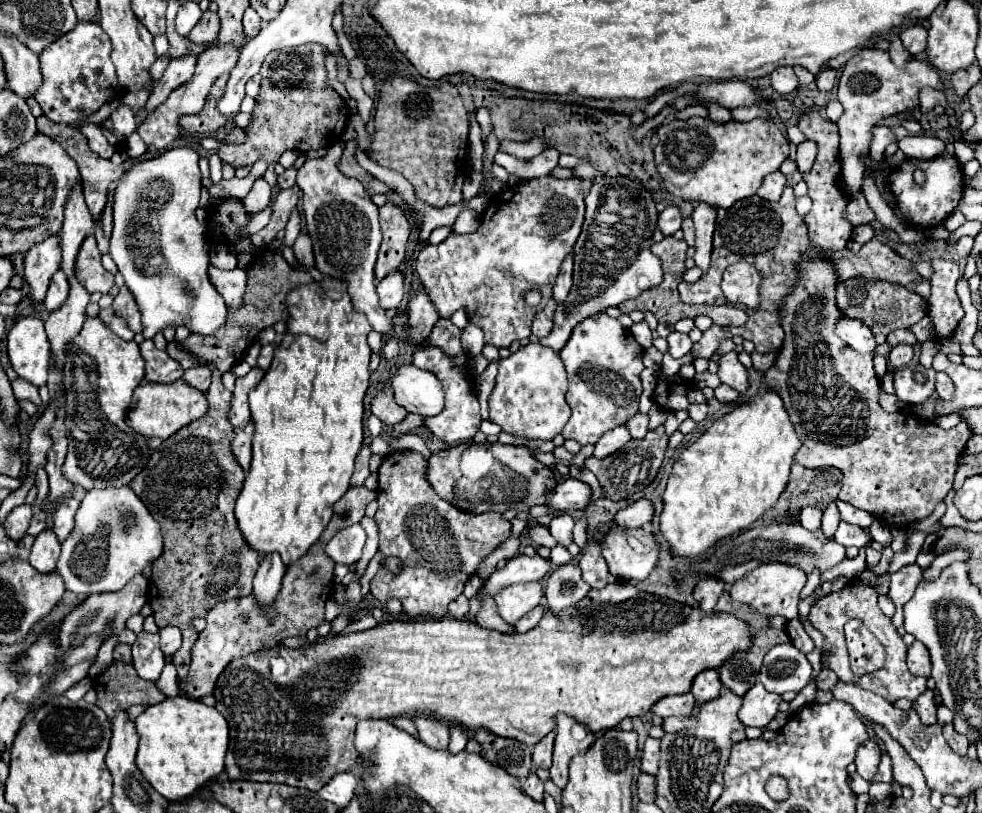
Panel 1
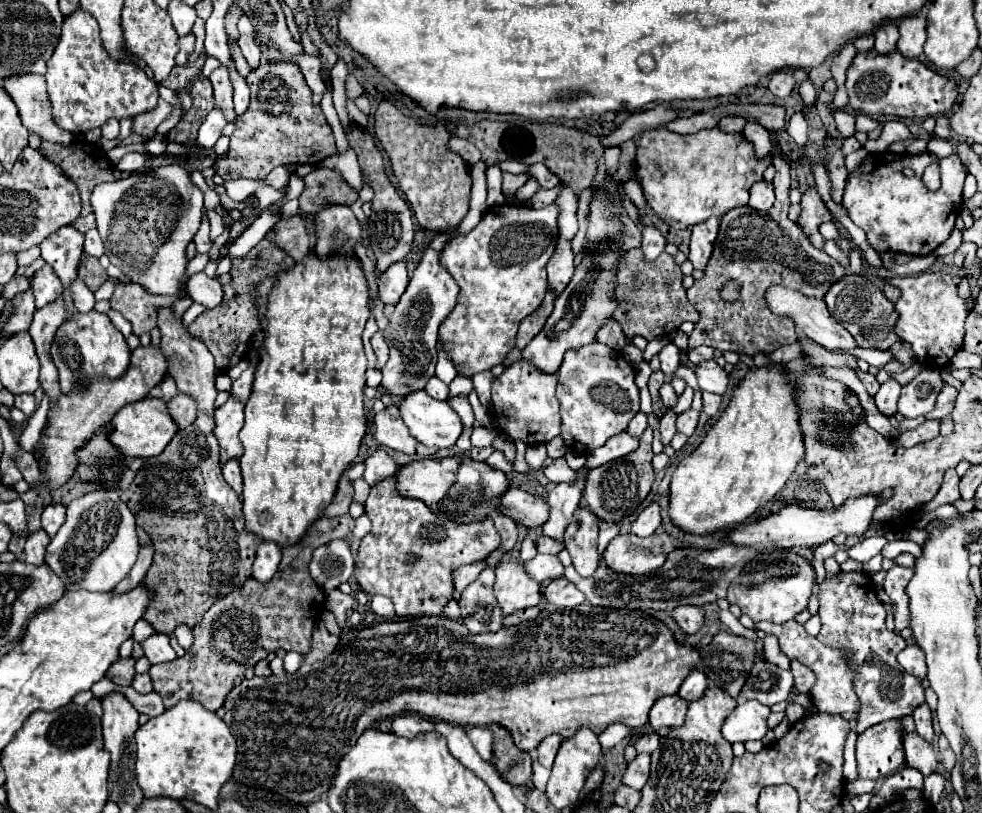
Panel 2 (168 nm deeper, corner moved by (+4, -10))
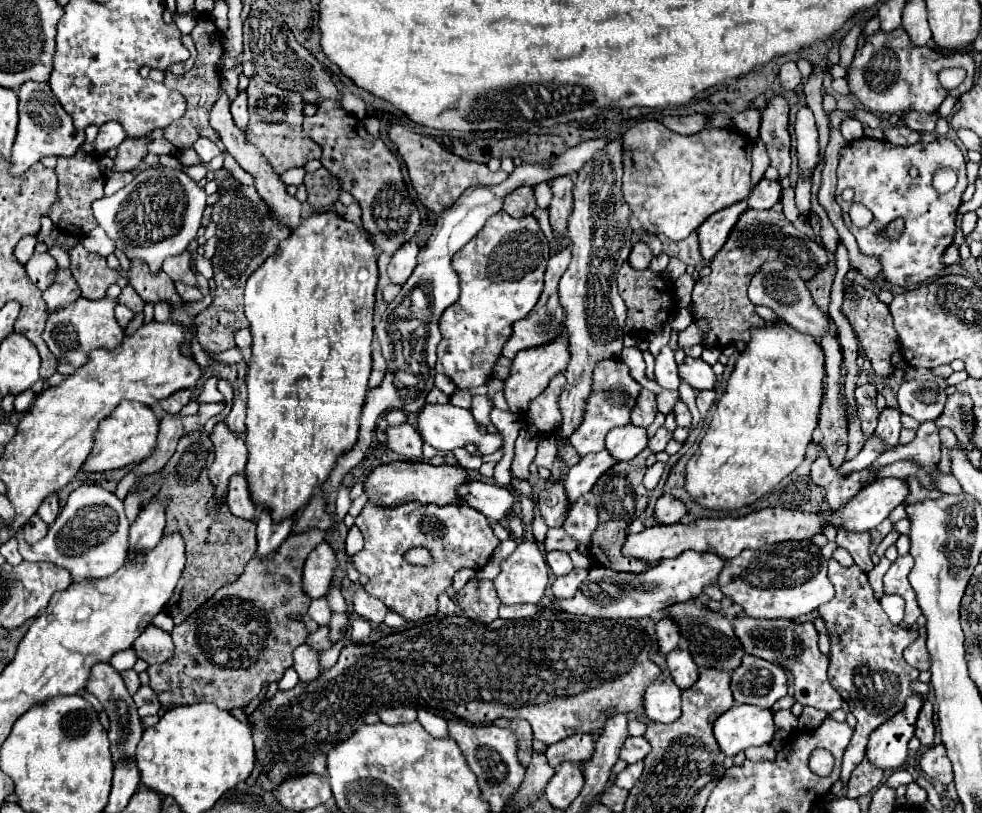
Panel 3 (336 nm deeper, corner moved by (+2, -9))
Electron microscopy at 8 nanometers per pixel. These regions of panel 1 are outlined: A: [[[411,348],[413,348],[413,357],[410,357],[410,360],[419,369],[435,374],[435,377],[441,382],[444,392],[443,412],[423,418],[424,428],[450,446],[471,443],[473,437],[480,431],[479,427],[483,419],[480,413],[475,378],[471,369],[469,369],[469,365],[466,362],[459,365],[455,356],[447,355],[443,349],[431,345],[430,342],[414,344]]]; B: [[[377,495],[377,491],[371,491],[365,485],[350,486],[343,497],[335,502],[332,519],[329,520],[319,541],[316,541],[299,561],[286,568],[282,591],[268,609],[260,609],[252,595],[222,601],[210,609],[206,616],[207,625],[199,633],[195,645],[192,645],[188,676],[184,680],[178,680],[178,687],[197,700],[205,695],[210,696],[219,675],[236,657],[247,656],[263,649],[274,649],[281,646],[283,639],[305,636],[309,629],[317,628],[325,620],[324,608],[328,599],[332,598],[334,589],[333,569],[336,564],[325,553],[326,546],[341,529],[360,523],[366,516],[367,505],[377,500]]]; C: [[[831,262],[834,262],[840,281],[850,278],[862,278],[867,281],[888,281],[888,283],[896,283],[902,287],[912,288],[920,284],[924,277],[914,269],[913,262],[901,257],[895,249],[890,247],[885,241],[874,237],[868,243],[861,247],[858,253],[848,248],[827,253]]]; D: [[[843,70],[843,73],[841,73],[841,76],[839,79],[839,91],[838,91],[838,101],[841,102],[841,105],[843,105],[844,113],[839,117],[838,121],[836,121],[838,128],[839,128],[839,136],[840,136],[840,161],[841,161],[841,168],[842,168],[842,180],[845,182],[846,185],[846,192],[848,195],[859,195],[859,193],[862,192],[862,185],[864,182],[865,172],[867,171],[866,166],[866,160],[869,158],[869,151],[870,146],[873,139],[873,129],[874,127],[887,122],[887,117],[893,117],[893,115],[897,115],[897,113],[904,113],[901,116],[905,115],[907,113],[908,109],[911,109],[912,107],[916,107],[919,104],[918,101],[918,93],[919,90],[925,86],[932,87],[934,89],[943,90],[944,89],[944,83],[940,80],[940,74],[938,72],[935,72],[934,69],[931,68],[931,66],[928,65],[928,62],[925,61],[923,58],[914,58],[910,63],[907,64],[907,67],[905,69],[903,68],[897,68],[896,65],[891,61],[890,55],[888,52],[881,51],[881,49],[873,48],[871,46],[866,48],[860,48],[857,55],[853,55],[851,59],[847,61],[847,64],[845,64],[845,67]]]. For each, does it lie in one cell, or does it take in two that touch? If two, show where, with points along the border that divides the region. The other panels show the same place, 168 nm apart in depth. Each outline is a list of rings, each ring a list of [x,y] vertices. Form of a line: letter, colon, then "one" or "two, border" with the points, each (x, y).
A: one
B: one
C: one
D: one

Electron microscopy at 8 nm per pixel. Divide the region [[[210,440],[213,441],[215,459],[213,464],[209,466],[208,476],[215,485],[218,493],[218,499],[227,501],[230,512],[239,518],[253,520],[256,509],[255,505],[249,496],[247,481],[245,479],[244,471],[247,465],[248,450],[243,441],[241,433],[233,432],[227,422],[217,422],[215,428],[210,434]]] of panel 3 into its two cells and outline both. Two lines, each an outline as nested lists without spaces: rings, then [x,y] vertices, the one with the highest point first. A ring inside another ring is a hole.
[[[217,422],[210,434],[213,441],[215,459],[209,466],[208,476],[215,485],[218,499],[226,501],[230,478],[234,474],[244,474],[248,450],[241,433],[233,432],[227,422]]]
[[[234,474],[229,480],[226,501],[230,512],[239,518],[253,520],[256,509],[249,496],[244,474]]]

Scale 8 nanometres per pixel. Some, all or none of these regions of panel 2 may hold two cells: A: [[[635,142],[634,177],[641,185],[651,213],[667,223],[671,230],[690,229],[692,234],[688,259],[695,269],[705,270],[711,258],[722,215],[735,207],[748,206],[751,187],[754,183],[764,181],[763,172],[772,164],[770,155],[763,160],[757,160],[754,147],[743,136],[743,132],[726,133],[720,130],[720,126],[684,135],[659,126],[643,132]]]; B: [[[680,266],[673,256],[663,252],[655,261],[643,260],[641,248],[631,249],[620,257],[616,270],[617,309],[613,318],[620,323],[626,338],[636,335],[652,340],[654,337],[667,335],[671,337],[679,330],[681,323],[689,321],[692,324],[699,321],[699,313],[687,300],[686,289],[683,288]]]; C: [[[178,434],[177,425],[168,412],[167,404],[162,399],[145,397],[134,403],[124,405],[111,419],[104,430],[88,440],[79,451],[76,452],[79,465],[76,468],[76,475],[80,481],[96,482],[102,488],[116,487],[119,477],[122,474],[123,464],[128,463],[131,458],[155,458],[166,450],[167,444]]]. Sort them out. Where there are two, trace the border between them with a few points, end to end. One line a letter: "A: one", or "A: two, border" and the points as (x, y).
A: two, border (720, 218), (718, 216), (711, 216), (689, 228)
B: one
C: two, border (104, 429), (104, 435), (107, 440), (127, 459)

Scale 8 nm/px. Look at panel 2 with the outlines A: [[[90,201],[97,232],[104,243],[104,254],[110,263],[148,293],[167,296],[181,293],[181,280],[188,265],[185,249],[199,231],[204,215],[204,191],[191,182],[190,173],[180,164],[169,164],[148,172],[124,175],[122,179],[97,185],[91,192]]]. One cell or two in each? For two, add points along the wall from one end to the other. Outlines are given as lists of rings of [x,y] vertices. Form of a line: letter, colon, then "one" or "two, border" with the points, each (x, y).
A: one

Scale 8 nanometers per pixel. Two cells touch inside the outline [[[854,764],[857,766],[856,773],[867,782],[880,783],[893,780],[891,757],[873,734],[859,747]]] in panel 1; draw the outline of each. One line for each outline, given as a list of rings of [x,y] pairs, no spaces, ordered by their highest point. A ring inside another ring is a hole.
[[[873,734],[859,747],[854,764],[857,766],[856,773],[859,773],[865,781],[872,783],[872,778],[878,773],[882,750],[881,741]]]
[[[882,750],[881,762],[878,766],[878,773],[872,778],[872,783],[890,782],[892,777],[892,760],[887,750]]]

